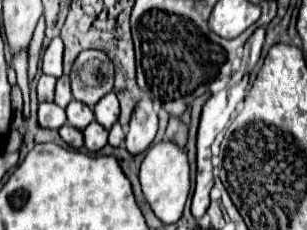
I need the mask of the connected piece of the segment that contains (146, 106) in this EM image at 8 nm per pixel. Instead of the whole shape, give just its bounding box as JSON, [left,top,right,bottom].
[125,97,157,155]

